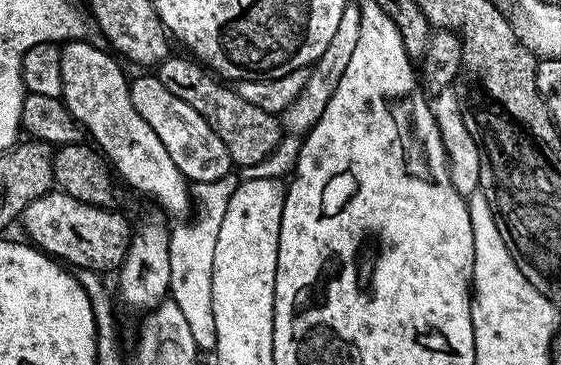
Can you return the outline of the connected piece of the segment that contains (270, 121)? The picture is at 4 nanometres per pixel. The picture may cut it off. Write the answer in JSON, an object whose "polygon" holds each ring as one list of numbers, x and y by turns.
{"polygon":[[171,54,169,59,157,64,156,74,160,85,164,85,172,97,180,97,184,105,192,105,192,109,196,109,196,113,200,113,200,117,212,125,216,137,224,141,224,149,228,149,230,162,235,168,254,166,268,158,284,136,279,116,256,109,256,105,248,105,248,101,244,101,236,89,219,82,201,62,182,55]]}

